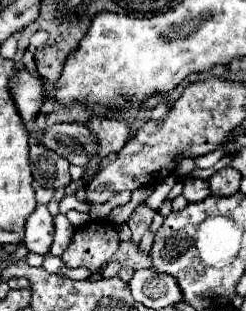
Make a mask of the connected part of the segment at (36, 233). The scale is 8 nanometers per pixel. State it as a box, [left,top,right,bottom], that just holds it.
[23,187,53,255]

